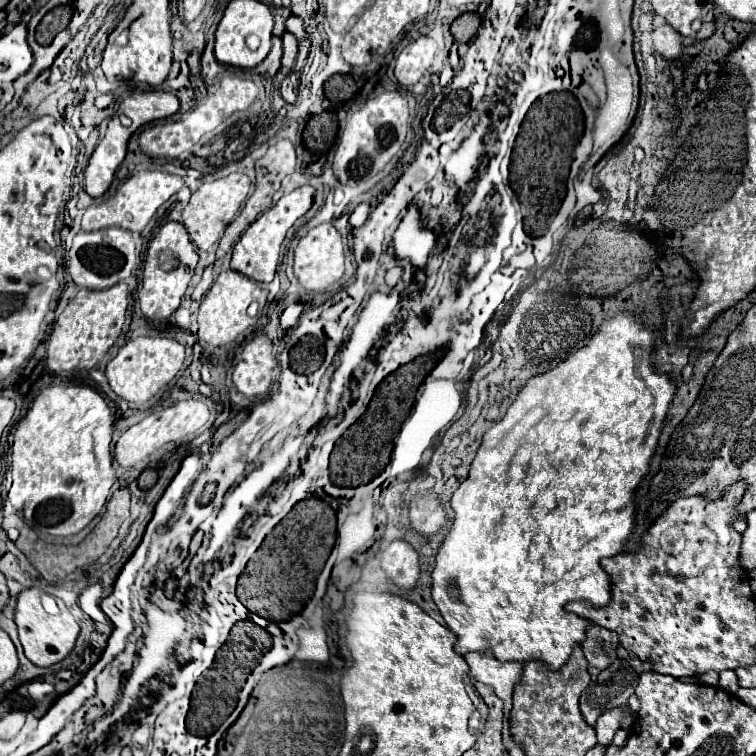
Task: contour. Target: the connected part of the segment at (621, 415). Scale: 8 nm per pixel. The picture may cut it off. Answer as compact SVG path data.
M620 311L612 319L602 321L598 333L590 339L588 345L570 353L562 363L544 375L534 375L518 393L504 419L496 423L482 439L482 445L470 465L468 479L454 491L450 505L454 509L454 521L444 537L438 555L436 567L432 571L432 599L438 605L446 625L456 633L456 651L460 655L467 652L494 651L498 661L528 661L538 659L546 669L560 669L570 657L574 645L580 645L586 639L588 621L576 613L568 613L564 607L570 601L588 601L594 607L610 603L612 579L600 567L600 559L616 557L626 551L626 543L636 527L636 489L642 479L650 473L650 463L656 453L656 443L660 431L666 423L670 403L676 395L676 381L668 373L654 371L650 355L654 351L654 327L646 327L642 317L636 317L632 311Z

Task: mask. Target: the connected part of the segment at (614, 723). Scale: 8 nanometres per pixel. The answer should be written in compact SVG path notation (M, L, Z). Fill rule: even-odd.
M624 705L624 707L614 707L612 711L604 713L604 715L596 721L596 725L594 725L596 735L598 735L598 743L600 743L600 745L612 743L616 729L618 729L620 723L622 723L626 717L630 717L630 715L632 715L632 711L630 711L628 705Z

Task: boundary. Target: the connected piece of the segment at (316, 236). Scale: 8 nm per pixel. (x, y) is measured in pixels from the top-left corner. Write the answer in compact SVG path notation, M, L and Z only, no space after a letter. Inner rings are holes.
M322 223L310 229L294 249L294 275L306 291L326 291L344 273L344 245L332 223Z

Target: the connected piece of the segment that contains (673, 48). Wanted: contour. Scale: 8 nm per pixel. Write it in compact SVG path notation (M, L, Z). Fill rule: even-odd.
M658 23L658 27L652 33L652 39L654 39L654 49L662 57L666 59L680 57L682 35L678 35L678 31L674 31L674 27L670 27L668 23Z

